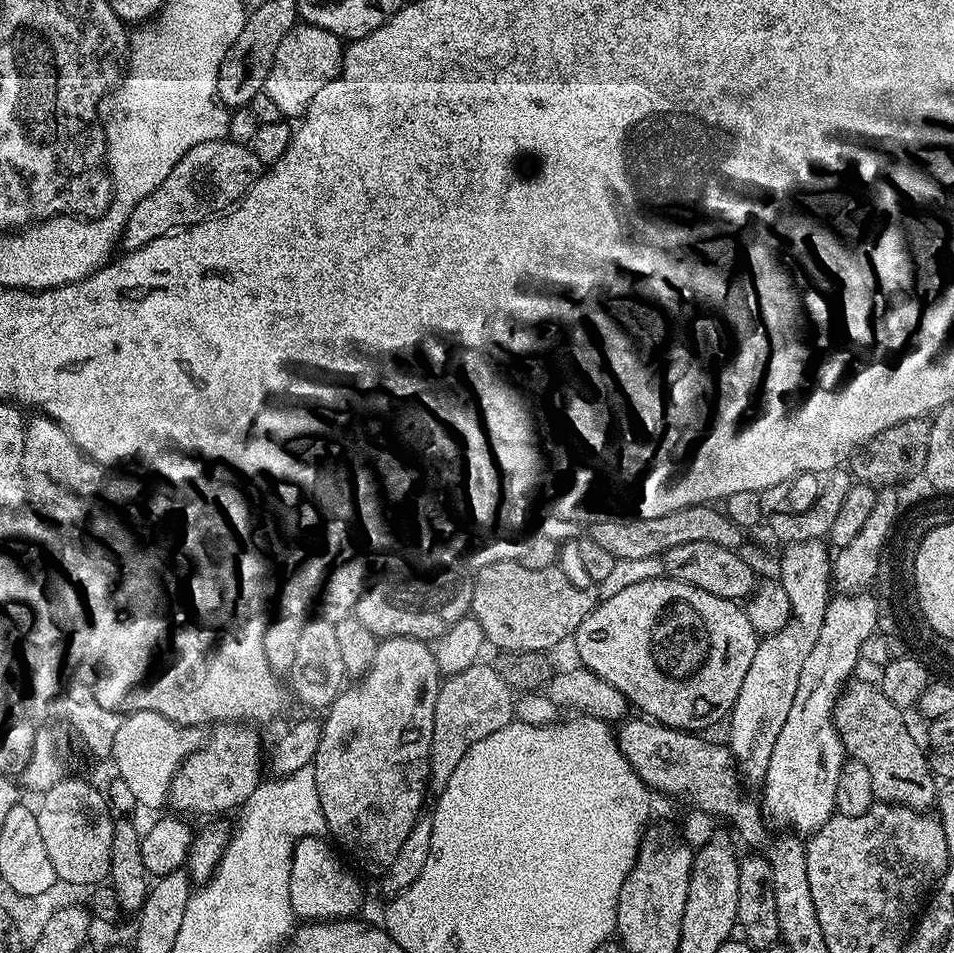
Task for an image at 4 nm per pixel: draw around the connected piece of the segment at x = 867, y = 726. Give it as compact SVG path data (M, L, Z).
M856 683L845 687L832 711L832 721L842 738L845 753L866 766L877 801L901 804L903 808L931 809L938 800L938 780L932 775L929 757L926 752L924 756L904 721L905 713L882 694L879 686L871 688L868 684Z

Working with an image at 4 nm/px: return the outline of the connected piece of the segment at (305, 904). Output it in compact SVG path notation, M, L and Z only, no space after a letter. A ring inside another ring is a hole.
M304 836L296 841L290 874L292 912L308 922L349 919L362 902L362 886L343 860L325 843L323 837Z

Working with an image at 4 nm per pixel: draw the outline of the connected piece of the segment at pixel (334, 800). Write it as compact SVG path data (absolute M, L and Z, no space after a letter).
M389 636L381 639L376 645L374 660L359 678L345 687L344 691L338 694L327 705L328 713L322 716L320 726L320 741L318 750L313 758L311 766L314 770L314 782L318 786L318 802L322 802L322 814L326 818L326 829L345 848L352 852L356 860L361 860L364 864L377 864L380 870L387 869L390 862L398 855L402 842L406 842L406 837L410 835L410 830L414 830L414 822L425 811L424 795L430 792L430 738L434 734L434 702L438 698L438 690L442 683L442 673L438 670L438 662L434 658L431 647L423 640L415 640L409 636Z

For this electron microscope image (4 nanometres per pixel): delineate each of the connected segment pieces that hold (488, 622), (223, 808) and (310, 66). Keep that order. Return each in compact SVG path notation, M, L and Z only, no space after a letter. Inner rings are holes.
M519 560L485 564L472 582L470 614L482 626L484 639L493 649L505 652L545 652L564 639L575 637L578 626L592 613L598 600L579 588L557 566L546 570L526 570Z
M220 722L207 733L204 744L194 754L190 754L180 764L180 769L170 782L167 803L173 804L175 811L186 812L228 812L231 808L239 809L254 794L262 782L260 776L260 736L255 727L244 722Z
M298 22L278 42L278 50L274 53L274 66L270 66L270 74L262 86L266 94L282 110L285 118L303 117L304 111L314 102L314 94L326 86L340 72L344 61L345 41L330 30L322 30L322 26L314 26Z

